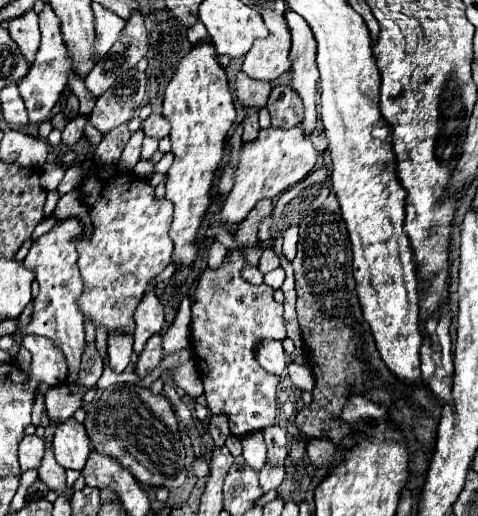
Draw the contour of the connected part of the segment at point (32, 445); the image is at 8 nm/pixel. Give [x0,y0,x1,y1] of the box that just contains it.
[19,433,45,471]

